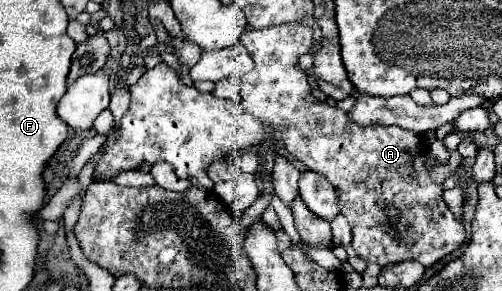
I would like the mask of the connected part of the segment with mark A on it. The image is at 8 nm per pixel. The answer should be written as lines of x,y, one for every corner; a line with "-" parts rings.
276,25
246,31
242,35
242,45
254,61
254,69
242,77
242,103
218,99
212,93
202,93
196,87
184,85
166,63
158,63
154,69
148,69
138,83
130,85
130,107
120,121
120,137
98,161
94,179
100,175
138,169
142,163
168,161
178,177
194,177
202,187
213,191
214,182
207,176
208,165
212,161
240,151
248,153
248,149
258,151
270,145
268,139
272,139
272,147
284,147
284,151
288,151
306,169
326,175
326,179
336,187
336,193
342,199
342,215
352,227
352,247
366,263
392,265
400,261
420,261
424,267
432,267
466,241
462,219
456,219
448,209
442,199
444,185
438,183
428,169
428,159
432,159
430,149
416,133
396,125
358,125
342,109
322,103
312,95
306,81
308,75
296,67
298,57
308,53
312,47
310,29
304,29
304,25

